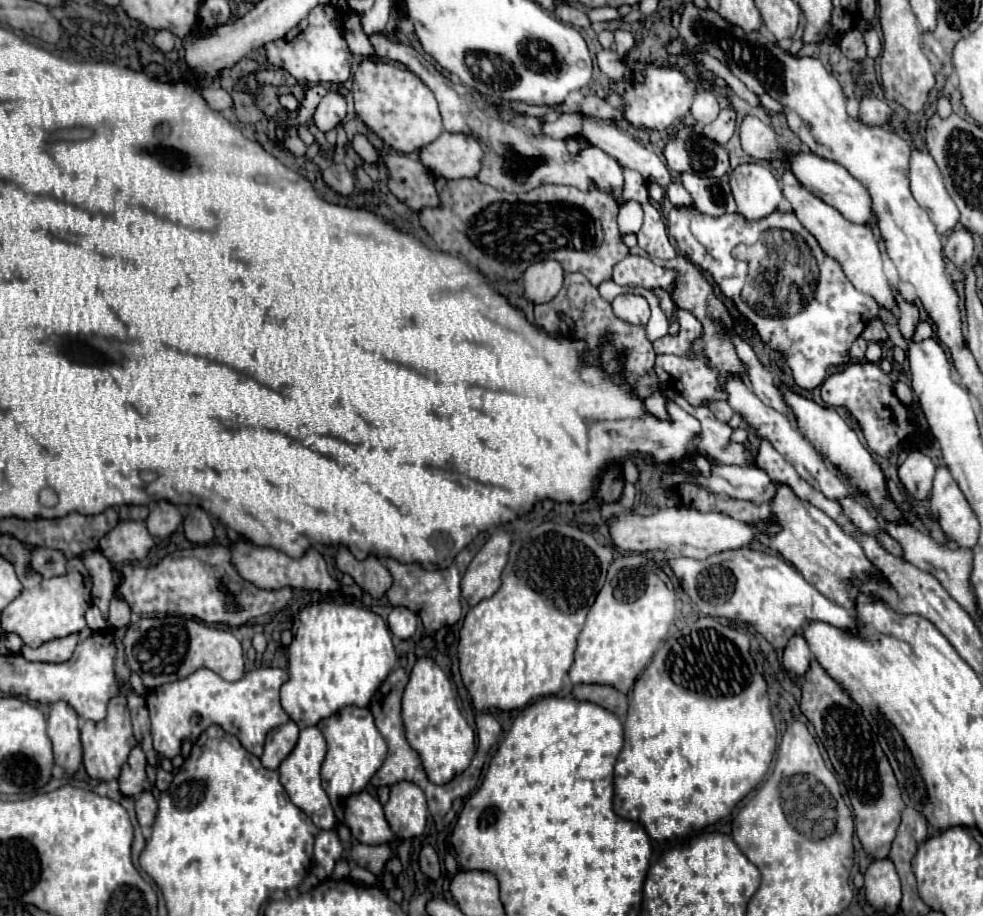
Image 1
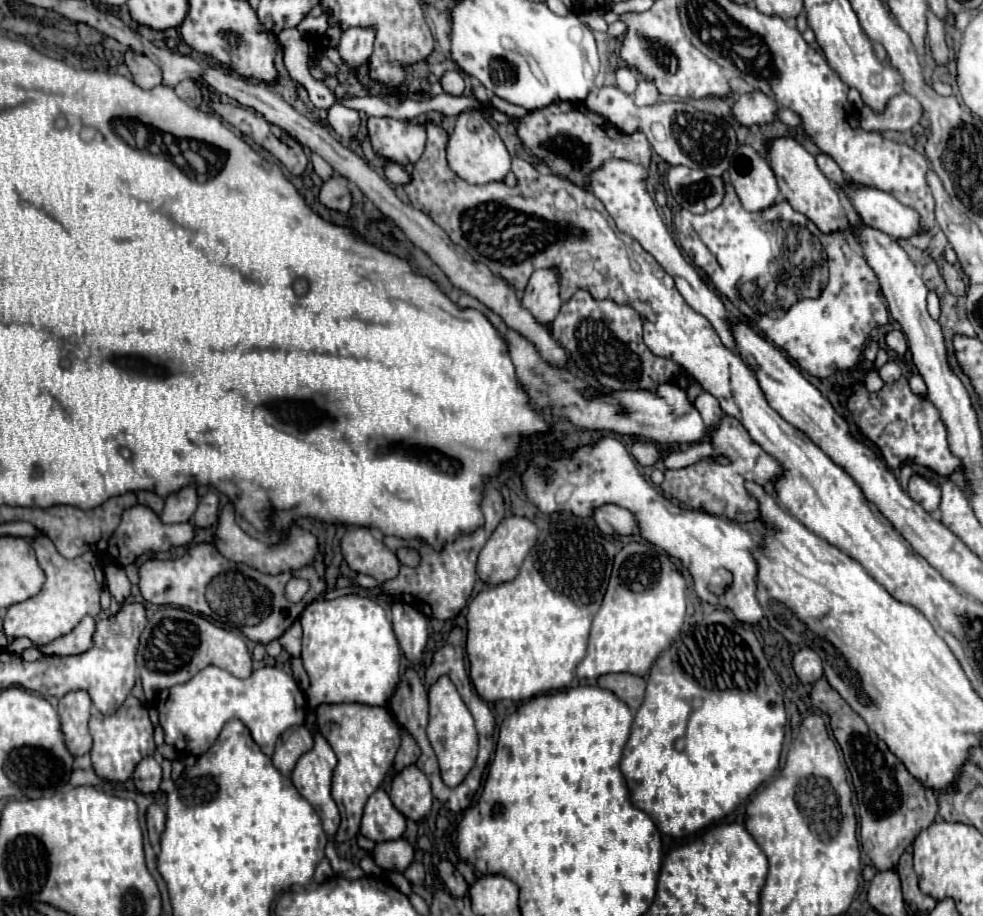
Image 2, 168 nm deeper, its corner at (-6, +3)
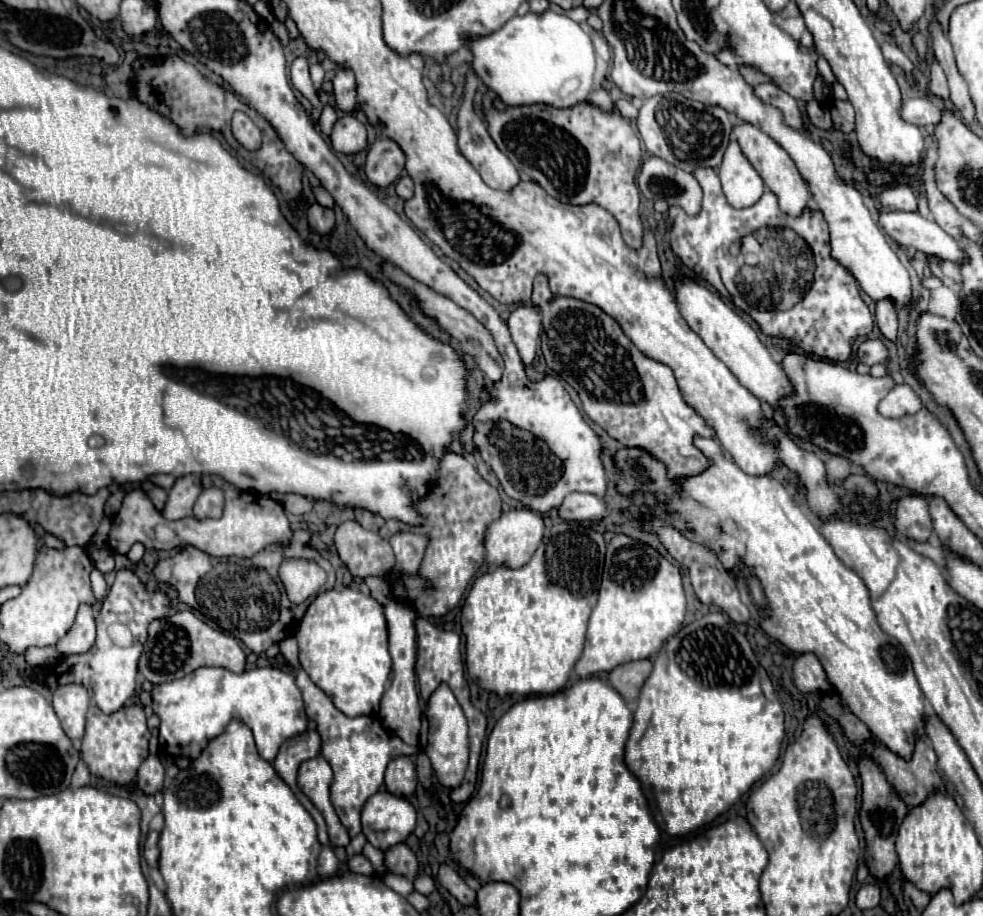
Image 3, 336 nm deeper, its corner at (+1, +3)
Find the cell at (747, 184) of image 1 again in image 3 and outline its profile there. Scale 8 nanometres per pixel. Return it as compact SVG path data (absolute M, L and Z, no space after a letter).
M731 139L723 163L719 167L719 179L727 203L735 209L751 207L763 195L763 179L743 155L739 143Z

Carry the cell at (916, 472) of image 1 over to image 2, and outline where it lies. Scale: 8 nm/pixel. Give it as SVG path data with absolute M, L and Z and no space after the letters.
M914 473L908 483L908 495L920 503L926 511L934 511L940 505L940 487L926 477Z

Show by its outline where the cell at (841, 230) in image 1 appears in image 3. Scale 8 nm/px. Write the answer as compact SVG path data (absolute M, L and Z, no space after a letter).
M739 123L735 125L733 133L737 135L739 147L745 153L745 157L749 159L749 163L755 167L755 171L761 175L761 179L765 181L765 185L777 195L779 199L779 209L791 217L801 215L801 211L807 207L807 201L811 197L807 183L803 181L799 169L795 167L793 159L787 155L787 151L775 143L767 133L763 133L759 127L751 125L751 123Z

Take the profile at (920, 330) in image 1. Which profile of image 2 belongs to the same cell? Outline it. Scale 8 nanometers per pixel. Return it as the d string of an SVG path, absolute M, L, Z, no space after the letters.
M929 291L927 295L927 309L931 317L938 321L941 310L940 310L940 301L936 293Z

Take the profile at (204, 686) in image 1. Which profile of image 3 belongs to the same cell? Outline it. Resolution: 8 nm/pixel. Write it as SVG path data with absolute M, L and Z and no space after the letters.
M199 667L197 671L185 675L183 679L153 685L151 699L153 699L151 707L161 719L159 745L163 751L175 757L197 759L199 753L207 747L207 743L219 733L223 733L223 729L229 725L231 719L241 719L243 723L249 725L249 729L255 735L255 743L259 745L259 755L269 763L273 763L273 759L277 757L283 741L307 731L307 715L303 709L299 687L295 685L295 675L278 667L254 667L243 673L231 673L221 667Z

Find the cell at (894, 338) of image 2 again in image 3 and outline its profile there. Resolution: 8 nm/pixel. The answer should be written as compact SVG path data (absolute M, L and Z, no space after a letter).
M881 299L875 303L875 323L879 325L881 333L895 341L897 337L897 307L891 299Z

